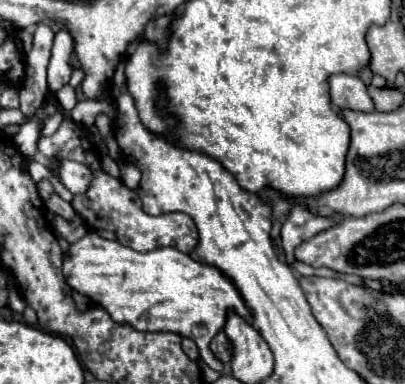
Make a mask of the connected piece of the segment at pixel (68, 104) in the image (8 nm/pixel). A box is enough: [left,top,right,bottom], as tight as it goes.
[54,84,76,110]

